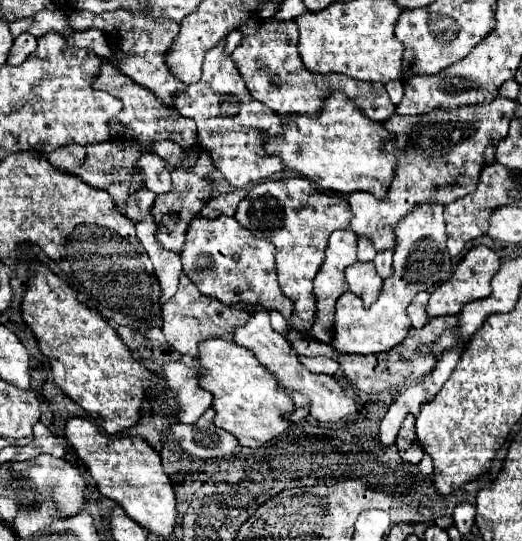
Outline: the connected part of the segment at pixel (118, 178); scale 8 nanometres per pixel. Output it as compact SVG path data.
M107 141L107 143L99 143L99 145L71 145L71 147L63 147L59 151L53 153L53 165L81 177L81 181L85 181L87 185L95 187L95 189L103 189L107 191L113 201L117 205L125 203L125 199L129 195L133 195L139 187L143 187L143 175L139 171L133 171L135 161L141 157L141 149L135 141L131 143L121 143L121 141Z

